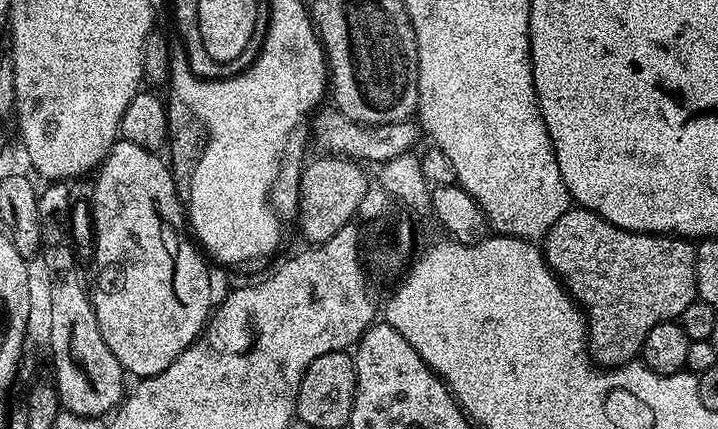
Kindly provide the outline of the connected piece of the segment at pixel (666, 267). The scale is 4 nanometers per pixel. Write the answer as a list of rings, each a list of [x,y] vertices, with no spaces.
[[[572,206],[542,237],[542,251],[544,261],[559,276],[565,289],[570,290],[572,299],[586,310],[590,355],[604,370],[635,361],[646,342],[646,334],[663,320],[679,318],[682,310],[697,299],[696,244],[688,238],[622,230],[589,208]]]

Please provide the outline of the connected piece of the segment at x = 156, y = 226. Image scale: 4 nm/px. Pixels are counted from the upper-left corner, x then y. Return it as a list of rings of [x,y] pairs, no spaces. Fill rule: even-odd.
[[[117,139],[101,162],[92,184],[96,285],[91,285],[90,295],[94,314],[98,318],[98,330],[102,330],[102,338],[106,338],[106,346],[110,346],[110,352],[118,358],[125,373],[132,375],[133,372],[136,378],[162,374],[162,370],[166,370],[166,366],[204,331],[214,308],[212,280],[204,265],[205,257],[190,239],[186,208],[176,189],[172,169],[160,158],[142,146],[134,146],[134,142]]]

